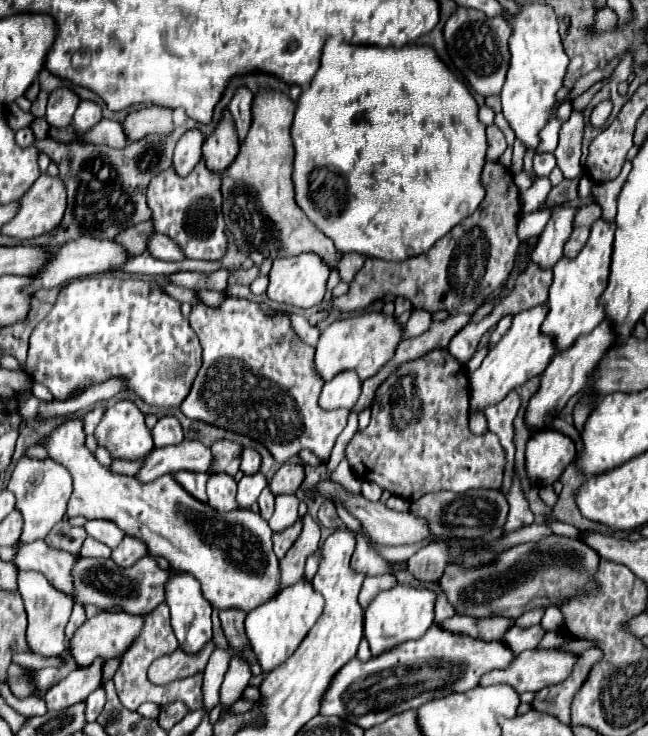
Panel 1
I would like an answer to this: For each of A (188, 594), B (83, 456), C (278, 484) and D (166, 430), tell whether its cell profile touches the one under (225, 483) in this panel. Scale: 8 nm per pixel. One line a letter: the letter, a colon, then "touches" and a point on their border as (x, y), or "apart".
A: apart
B: touches (218, 509)
C: apart
D: apart

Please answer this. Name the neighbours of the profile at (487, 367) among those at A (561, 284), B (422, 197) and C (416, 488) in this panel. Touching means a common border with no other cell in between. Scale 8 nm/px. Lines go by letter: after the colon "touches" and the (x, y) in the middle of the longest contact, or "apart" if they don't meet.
A: touches (544, 333)
B: apart
C: touches (469, 394)

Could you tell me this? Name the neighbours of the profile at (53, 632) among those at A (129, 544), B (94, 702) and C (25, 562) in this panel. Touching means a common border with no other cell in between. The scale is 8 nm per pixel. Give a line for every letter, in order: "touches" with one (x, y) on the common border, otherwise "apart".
A: apart
B: apart
C: touches (47, 581)

